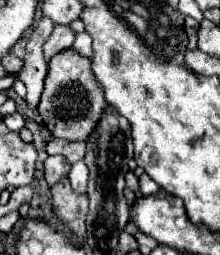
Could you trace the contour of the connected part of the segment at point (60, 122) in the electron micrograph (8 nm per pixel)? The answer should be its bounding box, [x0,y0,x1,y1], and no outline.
[38,48,108,140]

